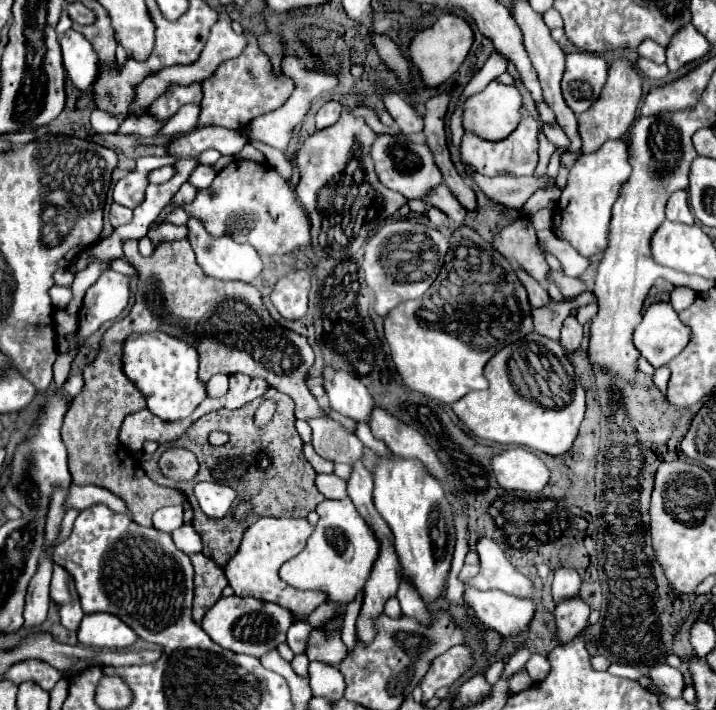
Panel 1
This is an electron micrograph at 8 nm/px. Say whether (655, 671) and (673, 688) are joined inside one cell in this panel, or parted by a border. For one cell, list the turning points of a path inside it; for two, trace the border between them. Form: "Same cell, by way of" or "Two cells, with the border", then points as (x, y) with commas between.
Same cell, by way of (670, 675)

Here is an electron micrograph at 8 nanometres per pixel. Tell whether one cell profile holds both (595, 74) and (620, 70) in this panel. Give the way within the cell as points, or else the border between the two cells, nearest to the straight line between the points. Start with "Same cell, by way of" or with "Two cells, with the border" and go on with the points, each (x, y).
Two cells, with the border (577, 115), (591, 109), (592, 104), (600, 99), (600, 94), (608, 79), (609, 64)

